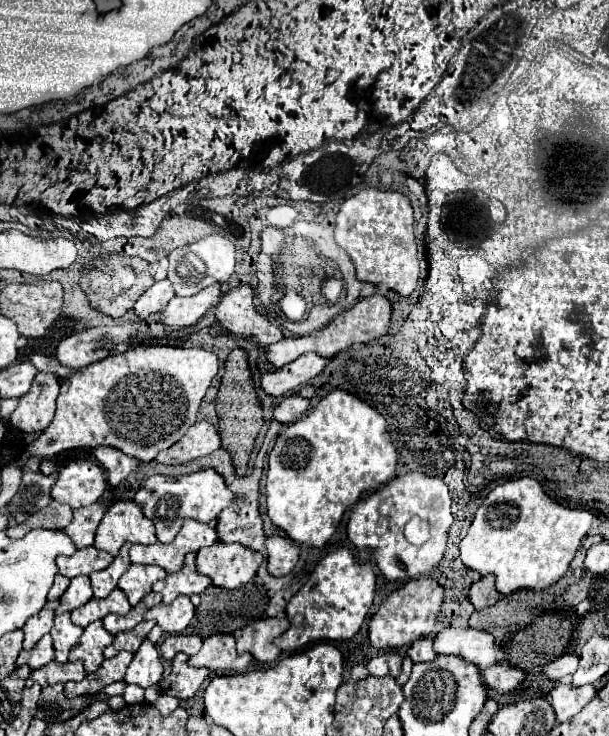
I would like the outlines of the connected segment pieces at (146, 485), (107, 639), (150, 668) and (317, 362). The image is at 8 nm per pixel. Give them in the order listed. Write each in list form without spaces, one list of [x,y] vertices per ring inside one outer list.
[[[199,470],[193,474],[185,474],[185,476],[153,474],[141,480],[141,486],[135,492],[133,500],[143,508],[143,514],[149,520],[153,520],[157,528],[157,540],[161,544],[169,544],[181,530],[183,520],[193,518],[193,520],[207,522],[207,524],[215,522],[221,510],[237,502],[237,496],[233,496],[233,492],[229,490],[221,474],[217,474],[215,470]]]
[[[93,622],[83,630],[81,640],[71,649],[68,660],[85,662],[85,672],[95,672],[103,662],[103,648],[113,642],[113,636],[103,628],[103,622]]]
[[[145,638],[141,648],[137,650],[137,654],[133,656],[133,662],[127,668],[125,682],[139,684],[141,688],[149,688],[149,686],[157,684],[161,680],[161,676],[163,676],[163,664],[159,660],[159,652],[157,652],[155,644]]]
[[[309,352],[309,354],[293,360],[289,366],[263,374],[261,388],[271,396],[283,396],[289,390],[295,390],[295,388],[307,384],[309,380],[313,380],[317,374],[321,374],[325,364],[327,364],[327,358],[323,358],[315,352]]]

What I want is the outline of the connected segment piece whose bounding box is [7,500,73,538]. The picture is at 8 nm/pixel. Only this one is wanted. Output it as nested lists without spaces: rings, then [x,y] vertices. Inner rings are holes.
[[[53,500],[49,506],[35,512],[33,516],[29,516],[23,524],[9,528],[7,536],[9,538],[21,538],[21,536],[25,536],[25,532],[35,530],[35,528],[63,530],[71,522],[71,518],[73,518],[73,508],[69,508],[69,504],[61,504],[61,502]]]

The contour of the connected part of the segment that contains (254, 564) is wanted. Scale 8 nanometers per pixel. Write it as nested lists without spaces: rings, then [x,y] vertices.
[[[215,542],[197,552],[197,572],[209,576],[215,586],[241,588],[261,566],[263,556],[243,544]]]

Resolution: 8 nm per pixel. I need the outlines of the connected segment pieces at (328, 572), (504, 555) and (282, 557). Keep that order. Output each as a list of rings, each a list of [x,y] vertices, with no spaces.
[[[341,548],[325,556],[309,576],[307,584],[291,598],[287,604],[287,618],[294,621],[275,644],[285,652],[295,652],[311,642],[319,640],[347,640],[353,638],[375,596],[375,574],[371,570],[371,564],[359,564],[351,550]]]
[[[523,476],[511,482],[503,482],[489,492],[485,502],[475,512],[475,520],[467,536],[459,542],[461,562],[471,570],[477,570],[481,576],[495,574],[497,590],[501,594],[511,594],[519,588],[541,590],[557,582],[565,574],[565,570],[569,568],[569,562],[575,558],[575,552],[581,546],[581,540],[587,536],[589,528],[591,528],[591,514],[587,510],[579,510],[579,508],[571,510],[557,504],[543,492],[537,480]]]
[[[271,536],[267,538],[265,544],[269,552],[267,570],[273,576],[287,576],[299,560],[299,546],[293,540],[283,538],[283,536]]]

